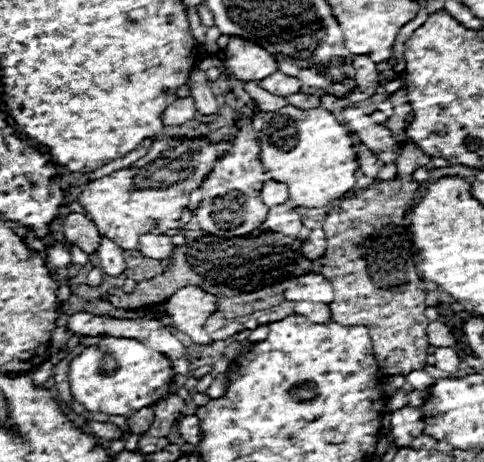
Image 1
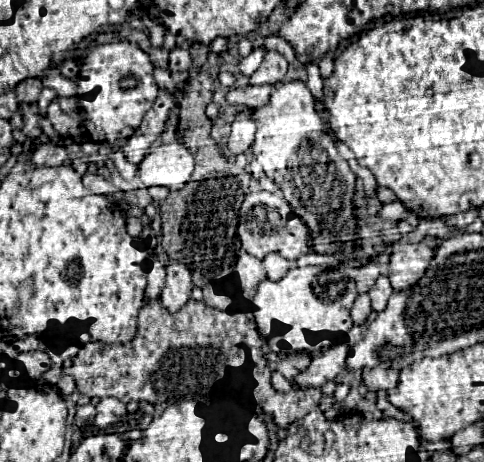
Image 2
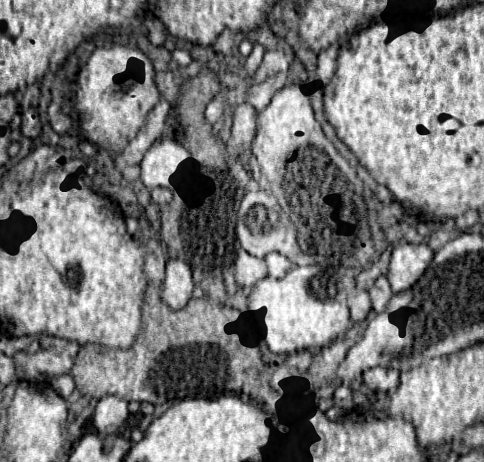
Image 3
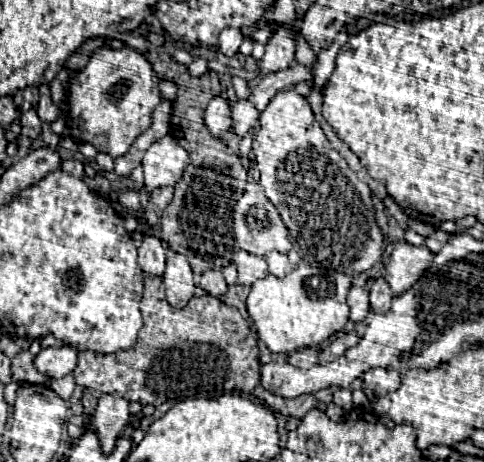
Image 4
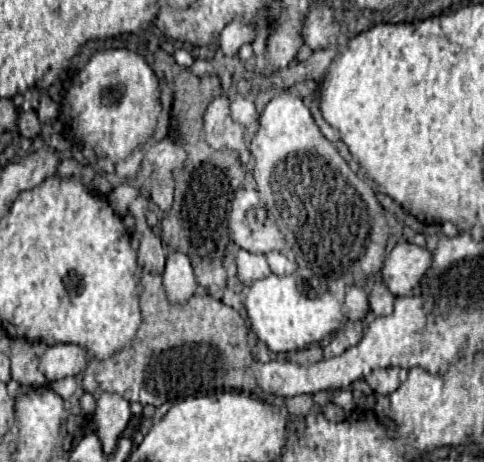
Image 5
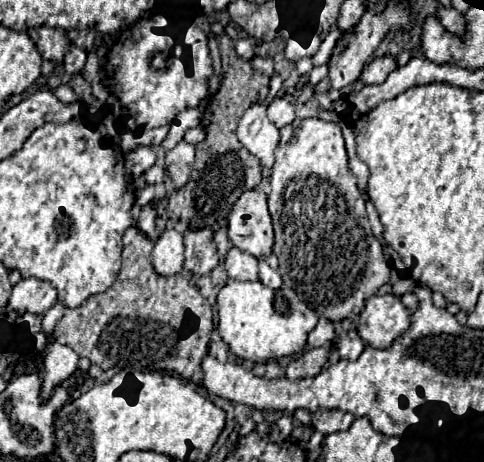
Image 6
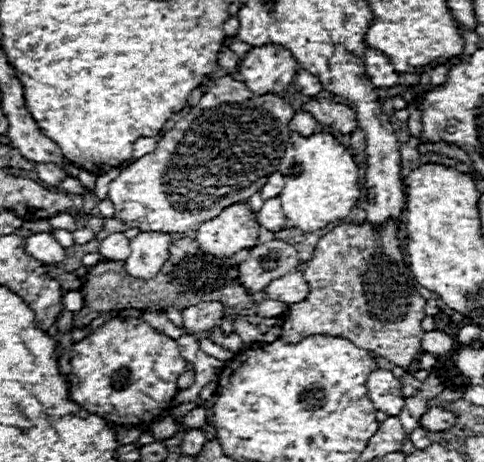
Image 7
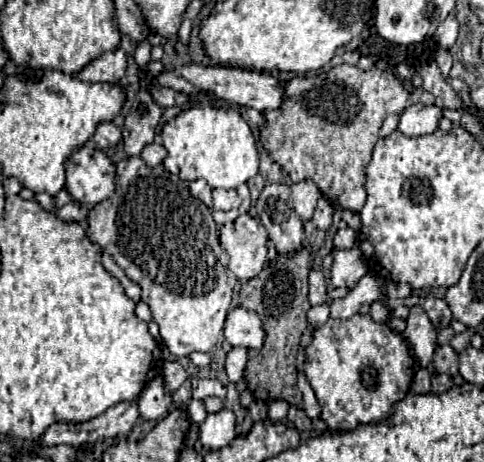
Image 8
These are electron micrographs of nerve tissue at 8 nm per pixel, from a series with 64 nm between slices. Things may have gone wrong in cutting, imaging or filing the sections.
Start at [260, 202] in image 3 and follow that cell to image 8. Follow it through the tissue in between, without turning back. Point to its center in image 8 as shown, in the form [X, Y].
[245, 240]

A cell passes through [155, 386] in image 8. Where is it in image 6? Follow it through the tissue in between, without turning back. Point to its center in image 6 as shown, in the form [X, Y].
[377, 72]

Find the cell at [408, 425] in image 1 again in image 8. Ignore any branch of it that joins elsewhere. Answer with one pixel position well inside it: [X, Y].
[419, 118]

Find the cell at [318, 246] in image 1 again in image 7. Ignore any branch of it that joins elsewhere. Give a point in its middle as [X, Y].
[270, 259]

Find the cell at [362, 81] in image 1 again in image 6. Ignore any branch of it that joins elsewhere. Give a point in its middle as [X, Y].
[330, 422]

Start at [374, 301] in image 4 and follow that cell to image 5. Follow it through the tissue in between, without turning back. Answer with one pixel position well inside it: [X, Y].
[381, 303]

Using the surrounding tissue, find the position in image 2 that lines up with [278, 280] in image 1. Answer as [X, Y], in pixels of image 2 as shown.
[188, 259]

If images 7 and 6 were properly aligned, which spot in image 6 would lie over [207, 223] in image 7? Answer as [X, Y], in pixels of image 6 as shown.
[264, 202]

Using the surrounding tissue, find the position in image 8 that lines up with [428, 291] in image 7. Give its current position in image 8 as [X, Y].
[335, 59]

